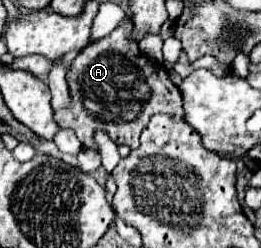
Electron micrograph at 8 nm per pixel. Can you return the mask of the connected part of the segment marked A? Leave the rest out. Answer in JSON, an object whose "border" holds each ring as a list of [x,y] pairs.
{"border":[[[132,22],[118,24],[106,38],[84,48],[72,62],[66,80],[70,86],[70,106],[66,110],[56,110],[54,120],[62,128],[76,132],[82,148],[98,150],[94,132],[104,130],[114,144],[126,144],[132,150],[140,146],[138,138],[152,114],[164,112],[174,118],[182,118],[182,96],[178,86],[170,82],[168,72],[150,62],[128,36]]]}

